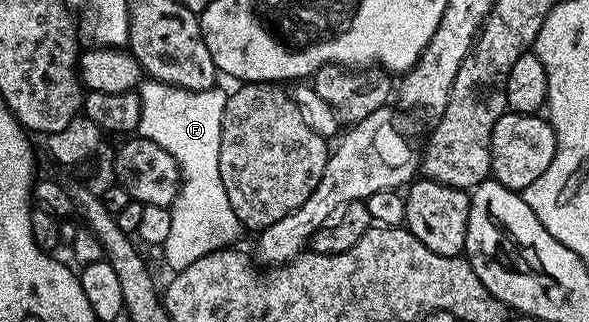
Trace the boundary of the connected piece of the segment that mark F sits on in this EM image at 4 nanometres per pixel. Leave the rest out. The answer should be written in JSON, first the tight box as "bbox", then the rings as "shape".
{"bbox":[137,81,244,273],"shape":[[[153,81],[143,82],[137,88],[140,101],[137,134],[172,153],[182,174],[178,195],[169,206],[172,229],[168,241],[160,248],[160,254],[174,273],[188,269],[192,261],[200,261],[200,257],[218,248],[237,244],[234,242],[244,235],[220,177],[221,118],[228,95],[218,90],[212,86],[207,91],[189,91]]]}

